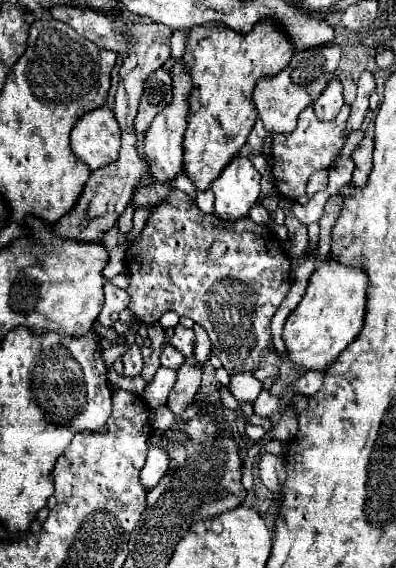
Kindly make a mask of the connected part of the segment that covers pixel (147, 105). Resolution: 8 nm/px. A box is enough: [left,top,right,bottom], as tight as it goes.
[134,69,172,135]

